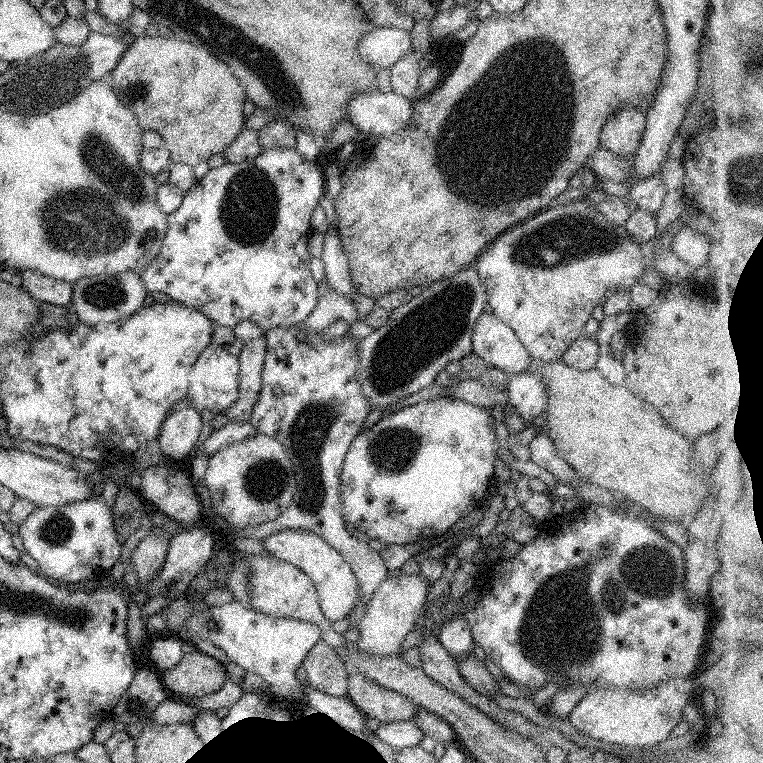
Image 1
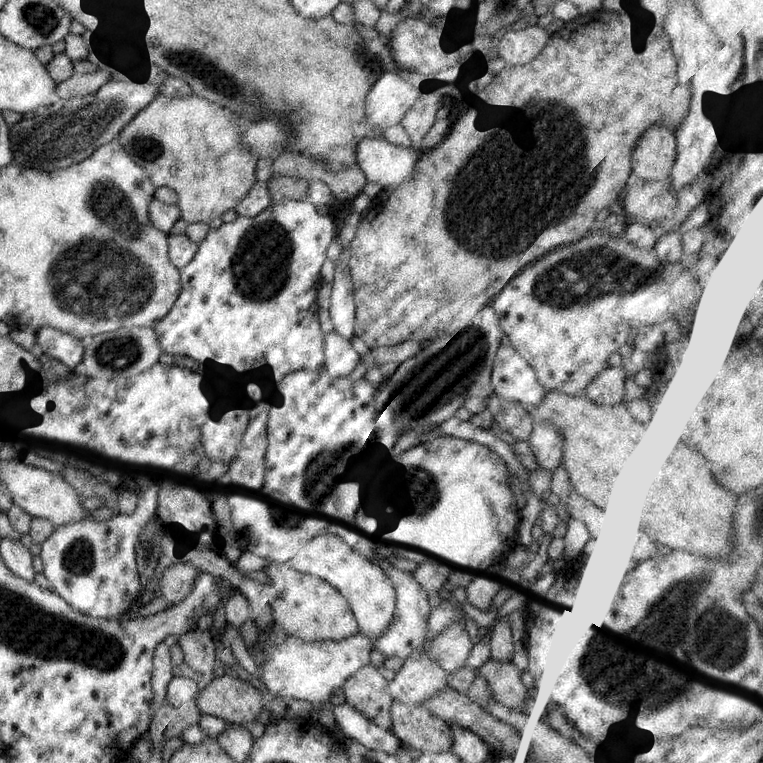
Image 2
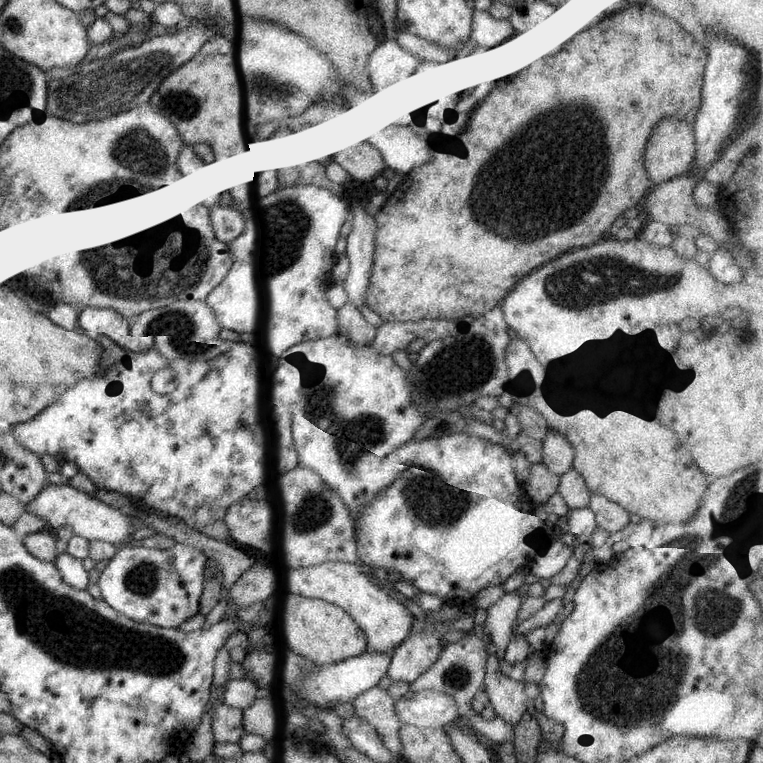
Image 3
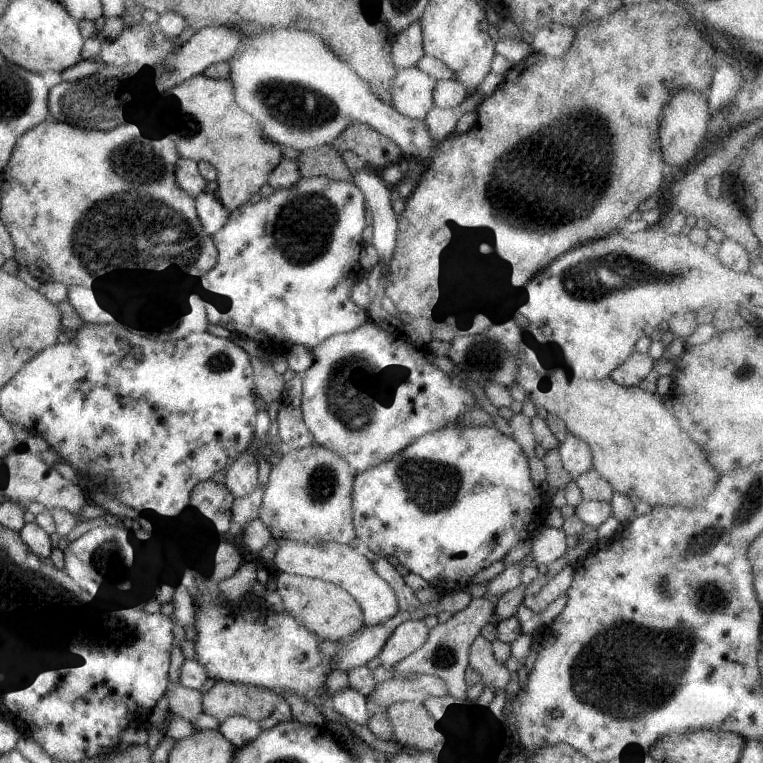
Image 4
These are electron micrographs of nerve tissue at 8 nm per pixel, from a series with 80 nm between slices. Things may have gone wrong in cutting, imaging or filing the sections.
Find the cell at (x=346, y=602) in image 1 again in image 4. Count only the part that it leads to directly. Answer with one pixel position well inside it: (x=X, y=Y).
(x=341, y=564)

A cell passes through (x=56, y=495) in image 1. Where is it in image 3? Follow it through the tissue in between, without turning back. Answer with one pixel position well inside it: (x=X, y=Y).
(x=61, y=506)

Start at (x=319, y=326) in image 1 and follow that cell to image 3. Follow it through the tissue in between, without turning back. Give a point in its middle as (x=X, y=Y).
(x=360, y=332)

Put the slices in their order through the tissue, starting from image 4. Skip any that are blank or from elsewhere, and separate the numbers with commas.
4, 3, 2, 1

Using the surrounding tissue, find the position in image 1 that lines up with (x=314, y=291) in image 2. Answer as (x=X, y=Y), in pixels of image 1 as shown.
(x=304, y=237)

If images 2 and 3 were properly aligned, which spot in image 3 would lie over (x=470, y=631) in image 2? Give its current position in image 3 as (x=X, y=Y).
(x=482, y=656)

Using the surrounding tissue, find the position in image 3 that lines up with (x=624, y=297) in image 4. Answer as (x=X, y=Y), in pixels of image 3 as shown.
(x=608, y=303)

